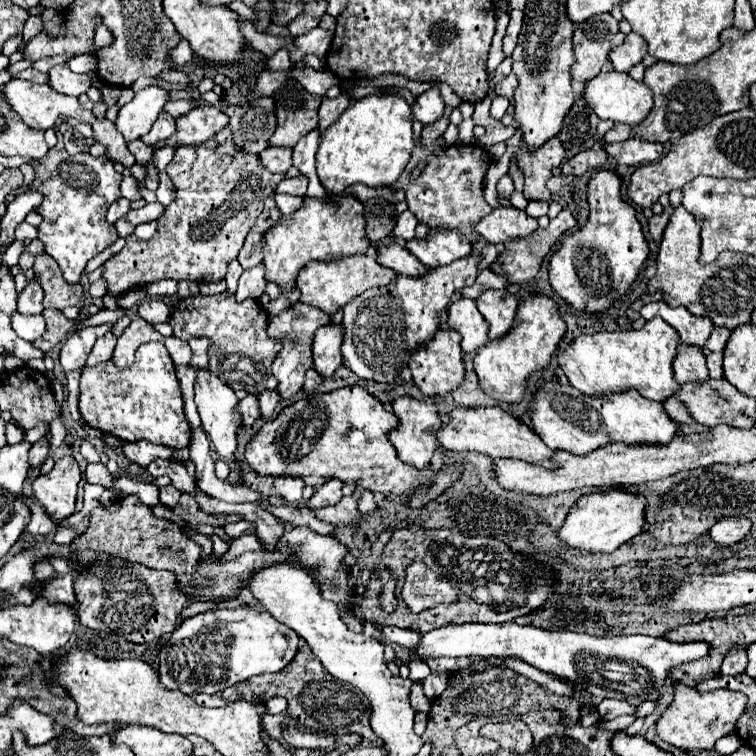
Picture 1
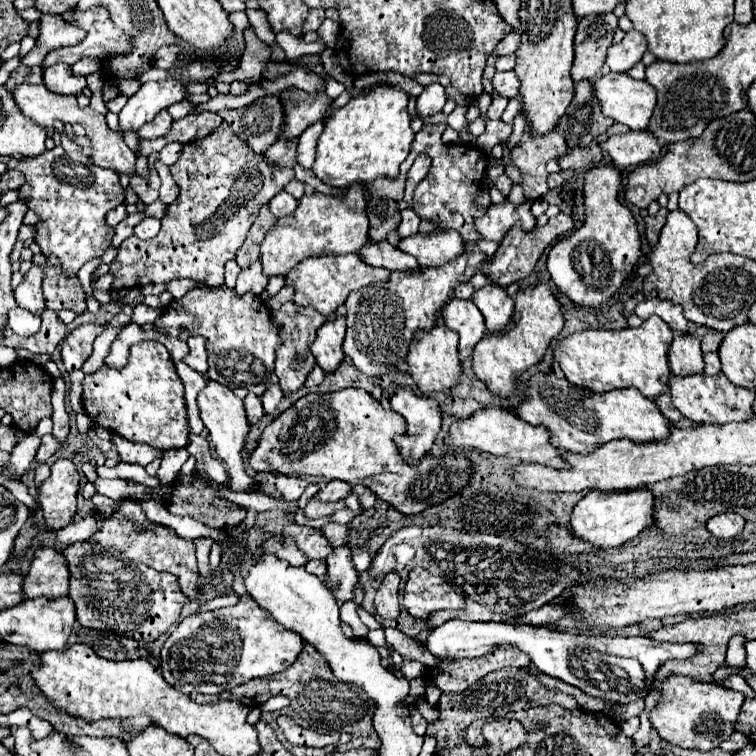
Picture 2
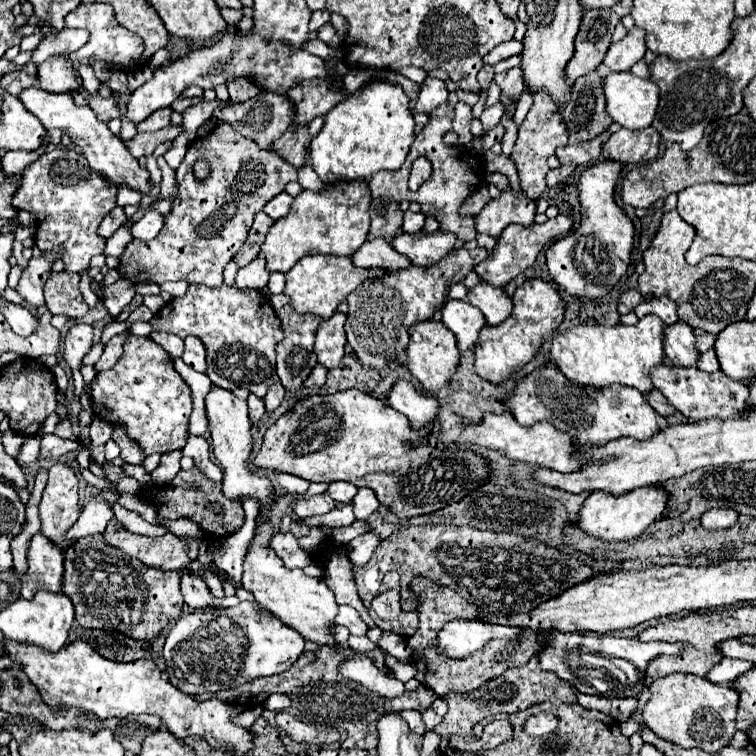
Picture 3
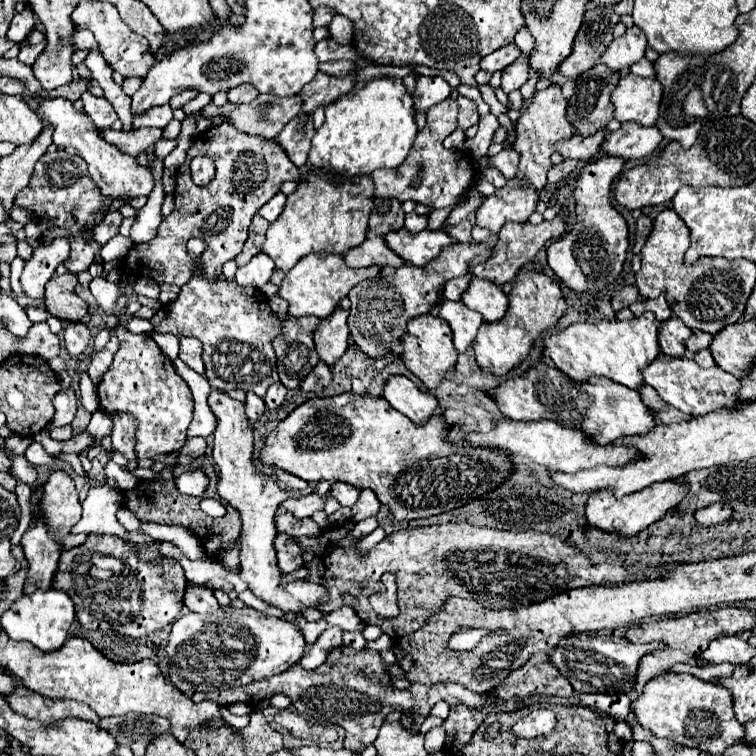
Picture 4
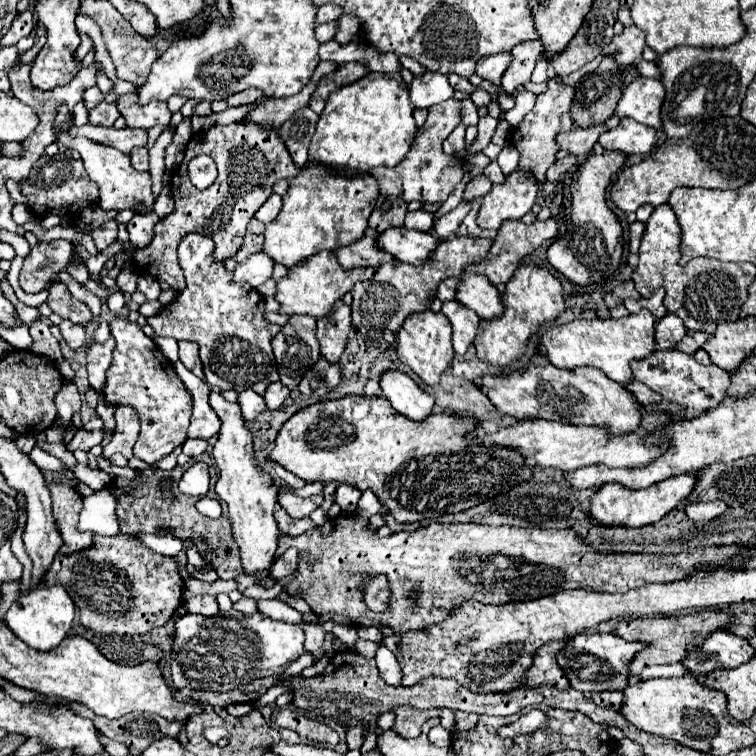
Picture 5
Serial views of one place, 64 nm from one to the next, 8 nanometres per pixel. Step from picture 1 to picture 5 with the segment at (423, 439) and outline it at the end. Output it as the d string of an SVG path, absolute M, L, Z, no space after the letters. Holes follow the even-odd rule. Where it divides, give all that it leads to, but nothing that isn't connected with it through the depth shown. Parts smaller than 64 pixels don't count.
M384 372L380 388L392 408L410 420L422 422L434 412L434 398L418 388L418 384L402 372Z

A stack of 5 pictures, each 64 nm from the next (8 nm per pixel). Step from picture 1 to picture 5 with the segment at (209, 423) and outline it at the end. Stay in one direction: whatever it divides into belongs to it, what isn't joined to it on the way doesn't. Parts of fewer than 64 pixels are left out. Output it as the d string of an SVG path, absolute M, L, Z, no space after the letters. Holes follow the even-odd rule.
M210 392L210 404L212 410L218 414L218 418L222 420L222 428L218 432L218 440L212 450L216 468L220 470L220 478L216 482L216 494L220 500L228 504L232 532L240 548L242 568L246 574L254 578L272 578L270 570L274 564L274 554L280 536L274 520L274 506L278 504L278 494L280 494L278 486L272 480L272 476L268 476L254 460L252 434L246 428L240 404L228 402L220 392Z

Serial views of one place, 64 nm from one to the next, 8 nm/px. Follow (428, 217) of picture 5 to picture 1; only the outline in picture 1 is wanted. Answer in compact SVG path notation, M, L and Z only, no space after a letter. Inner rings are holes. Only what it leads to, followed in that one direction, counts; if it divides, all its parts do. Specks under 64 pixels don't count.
M406 210L406 212L402 212L402 214L398 216L398 224L396 224L392 236L394 236L394 238L402 238L402 240L412 240L412 238L414 238L414 228L416 228L416 224L418 224L418 220L410 214L410 210Z

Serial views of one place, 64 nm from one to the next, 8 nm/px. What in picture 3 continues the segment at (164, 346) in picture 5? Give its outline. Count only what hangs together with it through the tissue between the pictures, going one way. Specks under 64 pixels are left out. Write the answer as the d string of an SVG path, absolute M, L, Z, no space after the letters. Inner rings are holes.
M152 332L150 338L154 342L158 342L160 346L166 348L166 352L172 356L172 358L180 358L182 352L184 352L184 340L178 338L178 336L172 336L172 334L166 334L166 332Z

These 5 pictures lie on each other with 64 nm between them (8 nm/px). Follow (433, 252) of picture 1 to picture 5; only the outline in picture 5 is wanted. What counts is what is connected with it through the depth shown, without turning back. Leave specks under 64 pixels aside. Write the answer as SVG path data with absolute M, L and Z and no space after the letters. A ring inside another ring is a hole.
M390 228L388 232L378 236L378 244L396 256L398 262L420 266L424 264L430 254L438 248L440 238L432 236L430 232L418 232L408 228Z

